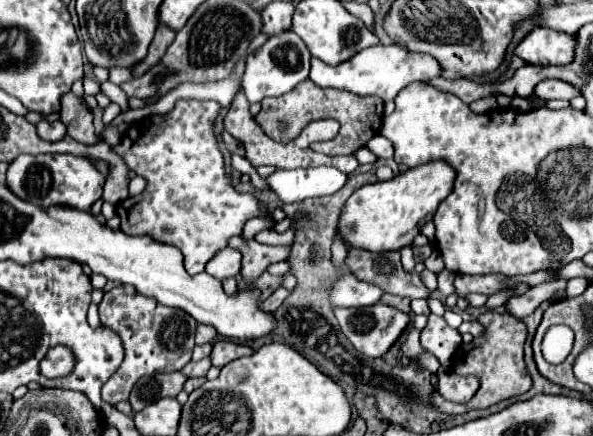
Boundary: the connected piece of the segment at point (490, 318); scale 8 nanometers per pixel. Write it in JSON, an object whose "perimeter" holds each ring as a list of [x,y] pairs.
{"perimeter":[[[487,311],[477,317],[477,321],[483,325],[483,335],[475,337],[469,345],[461,345],[453,357],[451,369],[457,375],[475,375],[479,379],[479,389],[467,403],[453,403],[439,395],[437,387],[431,391],[431,407],[435,407],[441,413],[447,415],[463,415],[471,409],[485,409],[491,407],[503,399],[511,399],[515,395],[527,393],[533,387],[531,375],[523,361],[523,347],[527,339],[527,327],[521,319],[509,315],[509,313],[495,313]]]}

